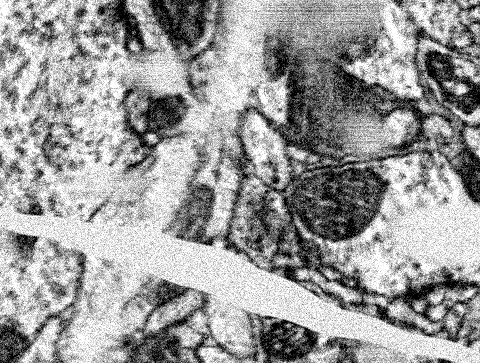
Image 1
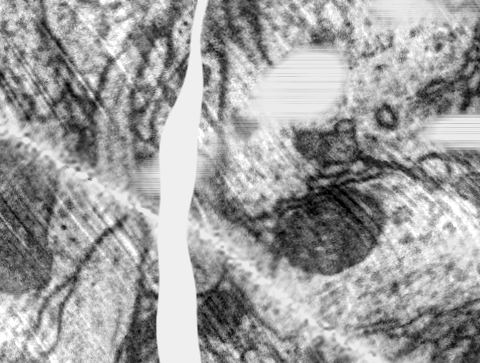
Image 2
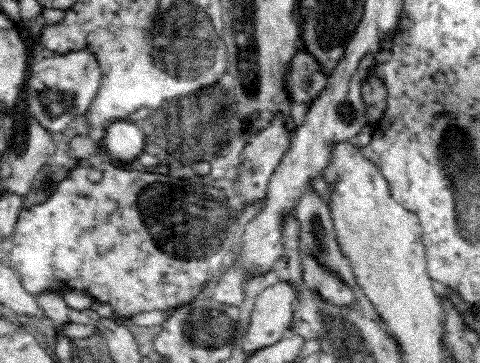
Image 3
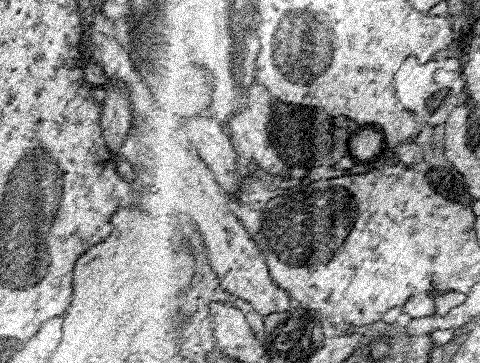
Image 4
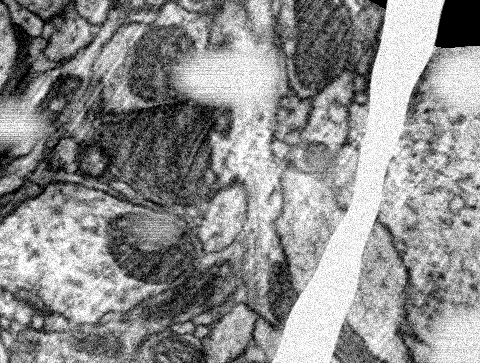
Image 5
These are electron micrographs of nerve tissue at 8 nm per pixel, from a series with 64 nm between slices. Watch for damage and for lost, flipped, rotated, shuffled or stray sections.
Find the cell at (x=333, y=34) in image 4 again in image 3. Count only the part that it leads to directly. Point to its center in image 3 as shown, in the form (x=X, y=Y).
(x=169, y=40)

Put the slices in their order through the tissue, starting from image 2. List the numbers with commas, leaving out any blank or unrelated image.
2, 4, 3, 1, 5

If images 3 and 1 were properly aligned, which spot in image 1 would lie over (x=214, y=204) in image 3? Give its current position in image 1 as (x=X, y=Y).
(x=307, y=185)

